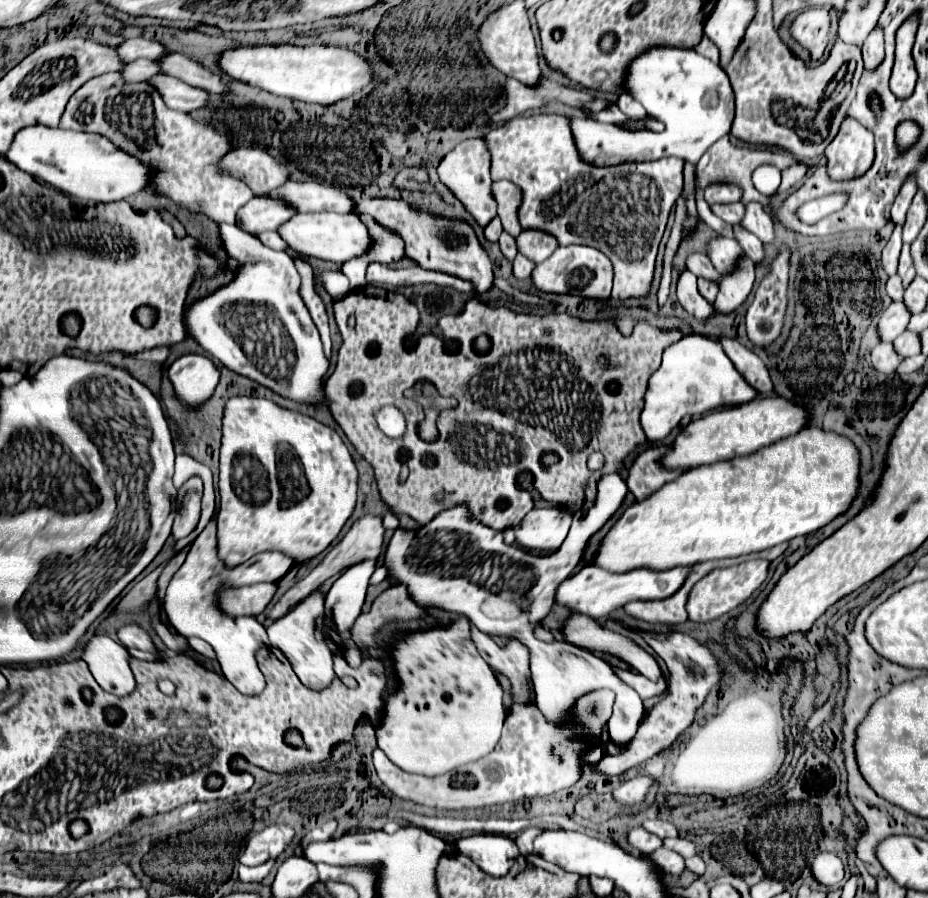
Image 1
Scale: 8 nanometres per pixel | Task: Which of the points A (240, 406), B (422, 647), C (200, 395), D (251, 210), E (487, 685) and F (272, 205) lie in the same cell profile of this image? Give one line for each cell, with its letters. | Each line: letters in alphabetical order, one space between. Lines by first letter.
A
B E
C
D F

